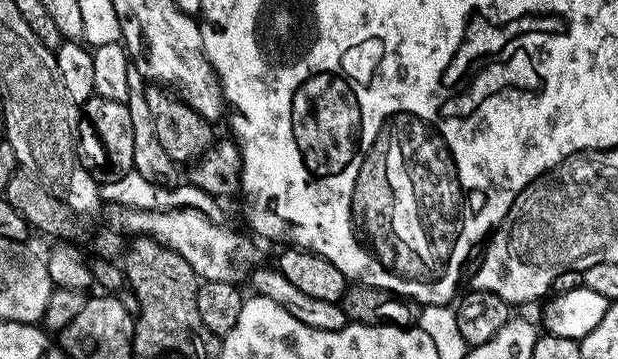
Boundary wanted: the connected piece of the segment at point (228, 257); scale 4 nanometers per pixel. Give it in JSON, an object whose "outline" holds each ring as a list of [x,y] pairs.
{"outline":[[[112,203],[108,205],[107,224],[124,235],[152,237],[158,243],[178,251],[190,267],[194,267],[197,277],[205,281],[232,281],[236,265],[244,261],[252,245],[243,241],[232,229],[223,224],[212,222],[206,215],[194,209],[144,210],[128,208]]]}

